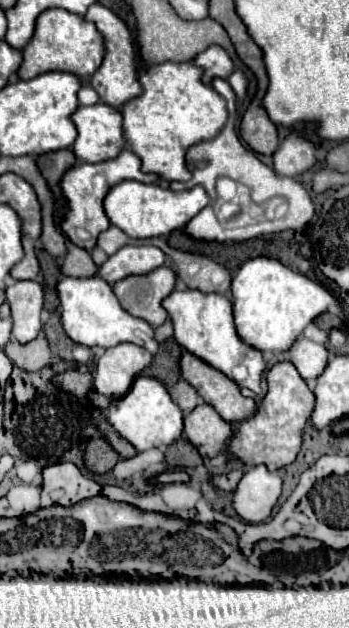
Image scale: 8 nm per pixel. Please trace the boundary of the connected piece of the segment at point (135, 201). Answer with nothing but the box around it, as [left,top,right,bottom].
[104,181,212,239]

